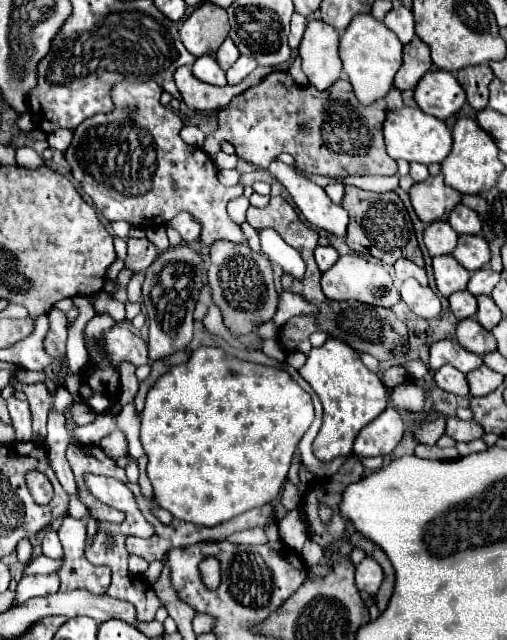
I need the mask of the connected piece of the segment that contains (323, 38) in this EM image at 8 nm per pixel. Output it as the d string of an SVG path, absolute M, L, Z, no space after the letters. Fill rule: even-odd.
M315 18L307 22L307 30L299 44L299 54L303 58L303 72L317 90L327 90L331 82L341 76L341 60L337 52L339 32Z

